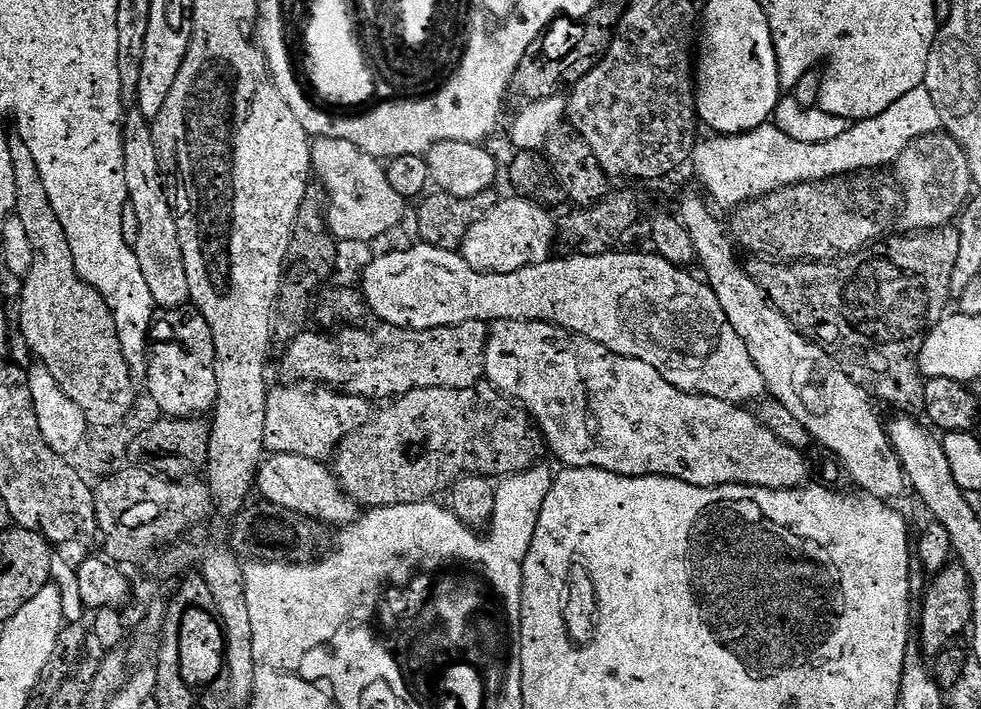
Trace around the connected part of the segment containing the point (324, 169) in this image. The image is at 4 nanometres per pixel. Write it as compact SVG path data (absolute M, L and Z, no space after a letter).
M319 137L312 145L312 171L328 191L326 215L328 228L337 241L368 244L392 232L404 220L406 201L390 187L385 165L366 150L358 150L354 142L342 138Z

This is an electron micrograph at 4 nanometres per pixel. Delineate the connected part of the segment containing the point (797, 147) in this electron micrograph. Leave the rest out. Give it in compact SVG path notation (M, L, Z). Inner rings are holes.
M920 85L898 98L882 114L849 123L844 134L816 145L796 142L773 126L755 128L737 136L709 135L709 140L701 139L692 151L690 168L696 171L701 186L705 188L703 191L713 205L721 204L727 210L735 210L746 202L768 196L786 186L880 170L876 168L895 163L910 142L941 131L942 127L941 115L930 92Z

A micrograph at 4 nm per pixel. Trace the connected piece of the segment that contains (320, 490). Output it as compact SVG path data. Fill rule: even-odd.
M290 450L277 456L269 455L256 473L255 487L263 499L274 506L286 506L298 514L306 514L315 520L323 520L329 526L352 524L358 518L358 505L344 493L344 487L327 463L302 458ZM328 467L328 468L327 468ZM357 511L357 512L356 512Z

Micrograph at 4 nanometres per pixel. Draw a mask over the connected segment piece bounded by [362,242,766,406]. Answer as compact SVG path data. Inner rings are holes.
M416 242L413 248L404 248L401 252L388 252L385 256L380 256L377 260L370 261L364 268L362 295L365 305L370 309L371 315L373 312L377 316L375 318L377 321L393 324L396 328L426 330L427 328L454 326L455 324L474 322L475 320L483 320L485 322L495 322L497 320L537 320L543 324L556 324L560 328L566 329L567 332L574 332L577 336L590 338L594 342L606 346L606 350L610 350L619 356L634 358L638 362L646 362L646 366L654 366L654 370L658 370L658 374L662 374L666 378L666 382L670 382L670 386L674 386L683 392L696 392L699 396L722 398L726 402L741 406L751 405L751 400L753 402L759 401L766 392L762 374L758 370L758 366L754 366L754 358L750 358L750 350L746 350L746 342L742 342L742 338L738 338L738 330L734 330L734 326L730 326L730 318L726 318L726 310L722 310L722 306L718 306L718 298L714 294L712 287L703 279L695 280L690 274L691 271L666 262L661 256L655 254L647 256L644 252L620 251L613 250L601 256L564 254L561 255L561 260L549 258L546 261L542 261L541 264L526 266L524 269L515 270L514 273L484 273L474 270L474 267L470 266L470 263L463 259L459 251L451 252L450 250L435 248L423 242Z

